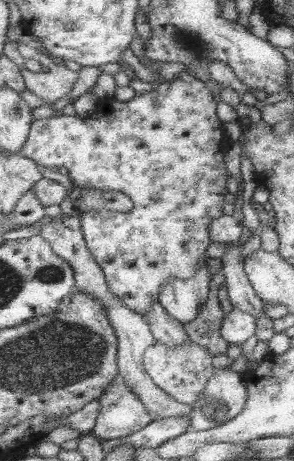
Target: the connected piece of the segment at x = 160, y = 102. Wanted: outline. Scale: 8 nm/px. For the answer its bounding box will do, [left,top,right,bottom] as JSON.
[19,70,233,314]

